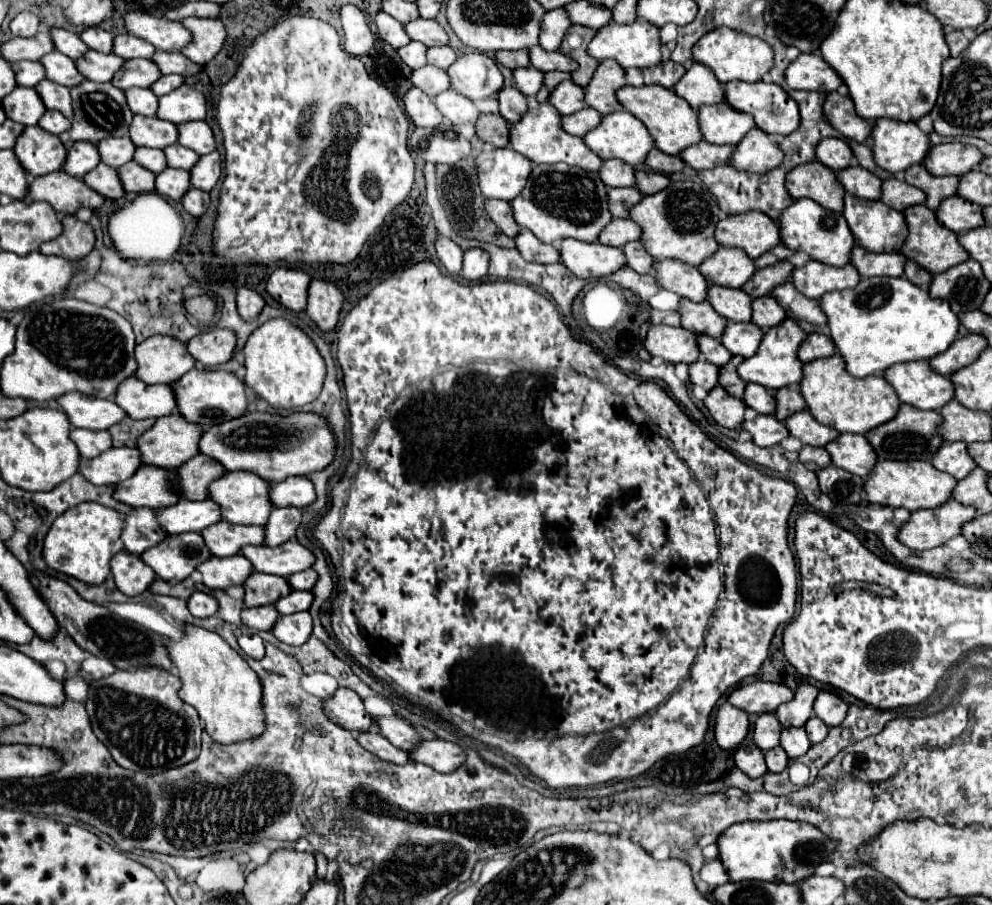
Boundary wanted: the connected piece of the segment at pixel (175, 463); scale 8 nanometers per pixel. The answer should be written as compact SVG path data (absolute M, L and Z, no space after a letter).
M167 415L159 417L151 429L147 429L137 439L137 451L141 453L143 465L157 465L161 469L177 469L193 455L199 453L197 441L201 439L201 429L193 423L187 423L181 415Z

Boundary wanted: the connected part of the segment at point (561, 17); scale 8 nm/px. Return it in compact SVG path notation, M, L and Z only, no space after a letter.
M553 9L547 11L541 19L541 33L539 33L539 47L545 51L557 51L567 29L571 27L569 17L565 15L565 9Z

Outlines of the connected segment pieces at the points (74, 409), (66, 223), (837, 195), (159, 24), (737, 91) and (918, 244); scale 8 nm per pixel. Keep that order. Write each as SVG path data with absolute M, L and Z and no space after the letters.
M65 393L55 401L69 417L69 423L81 429L109 429L125 417L125 413L113 401L95 399L83 393Z
M63 215L63 233L57 239L45 241L39 251L45 255L65 257L67 261L81 261L95 245L91 225L79 221L75 215Z
M811 161L791 169L785 179L785 189L793 199L809 197L829 211L841 213L843 209L845 191L837 183L835 173L819 161Z
M137 11L127 13L123 19L125 29L131 35L145 39L155 49L181 51L191 41L191 33L179 21L169 21L165 17L153 17Z
M733 81L733 83L725 85L723 91L725 91L727 103L741 113L749 113L753 117L755 125L761 131L765 131L767 135L789 135L799 127L799 107L797 107L797 103L775 83L769 83L769 81L757 81L757 83Z
M913 205L913 207L905 209L903 215L905 215L905 221L907 221L909 235L905 239L905 245L901 245L901 249L899 249L901 255L905 255L907 259L915 261L925 271L929 271L931 275L947 271L949 267L959 265L959 263L963 263L963 261L969 259L969 255L965 253L965 249L959 245L957 235L953 231L945 229L943 225L939 225L935 221L935 213L931 209L927 209L925 205Z

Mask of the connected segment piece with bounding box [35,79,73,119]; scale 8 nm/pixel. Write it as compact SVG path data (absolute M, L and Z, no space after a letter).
M49 79L41 81L39 85L35 85L35 91L39 93L39 97L43 99L43 105L51 111L59 111L63 113L67 119L73 117L73 109L71 109L71 97L69 97L69 89L63 85L57 85Z

